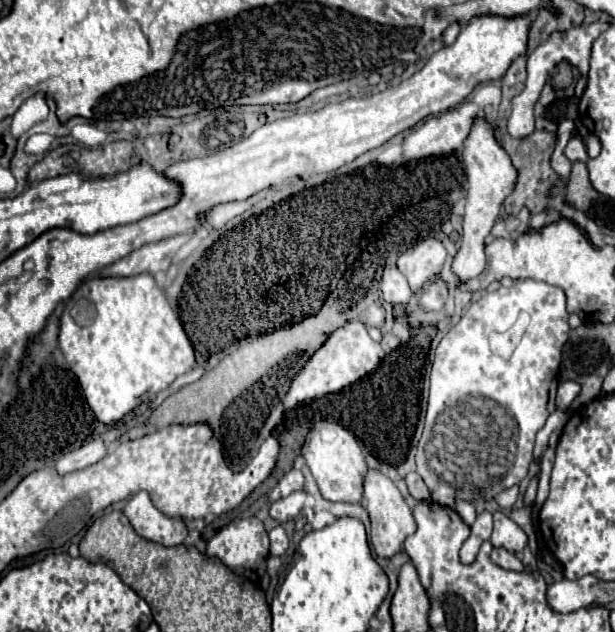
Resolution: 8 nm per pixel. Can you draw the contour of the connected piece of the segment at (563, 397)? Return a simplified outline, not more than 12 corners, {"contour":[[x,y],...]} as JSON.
{"contour":[[563,381],[556,393],[556,407],[569,411],[579,395],[575,381]]}

